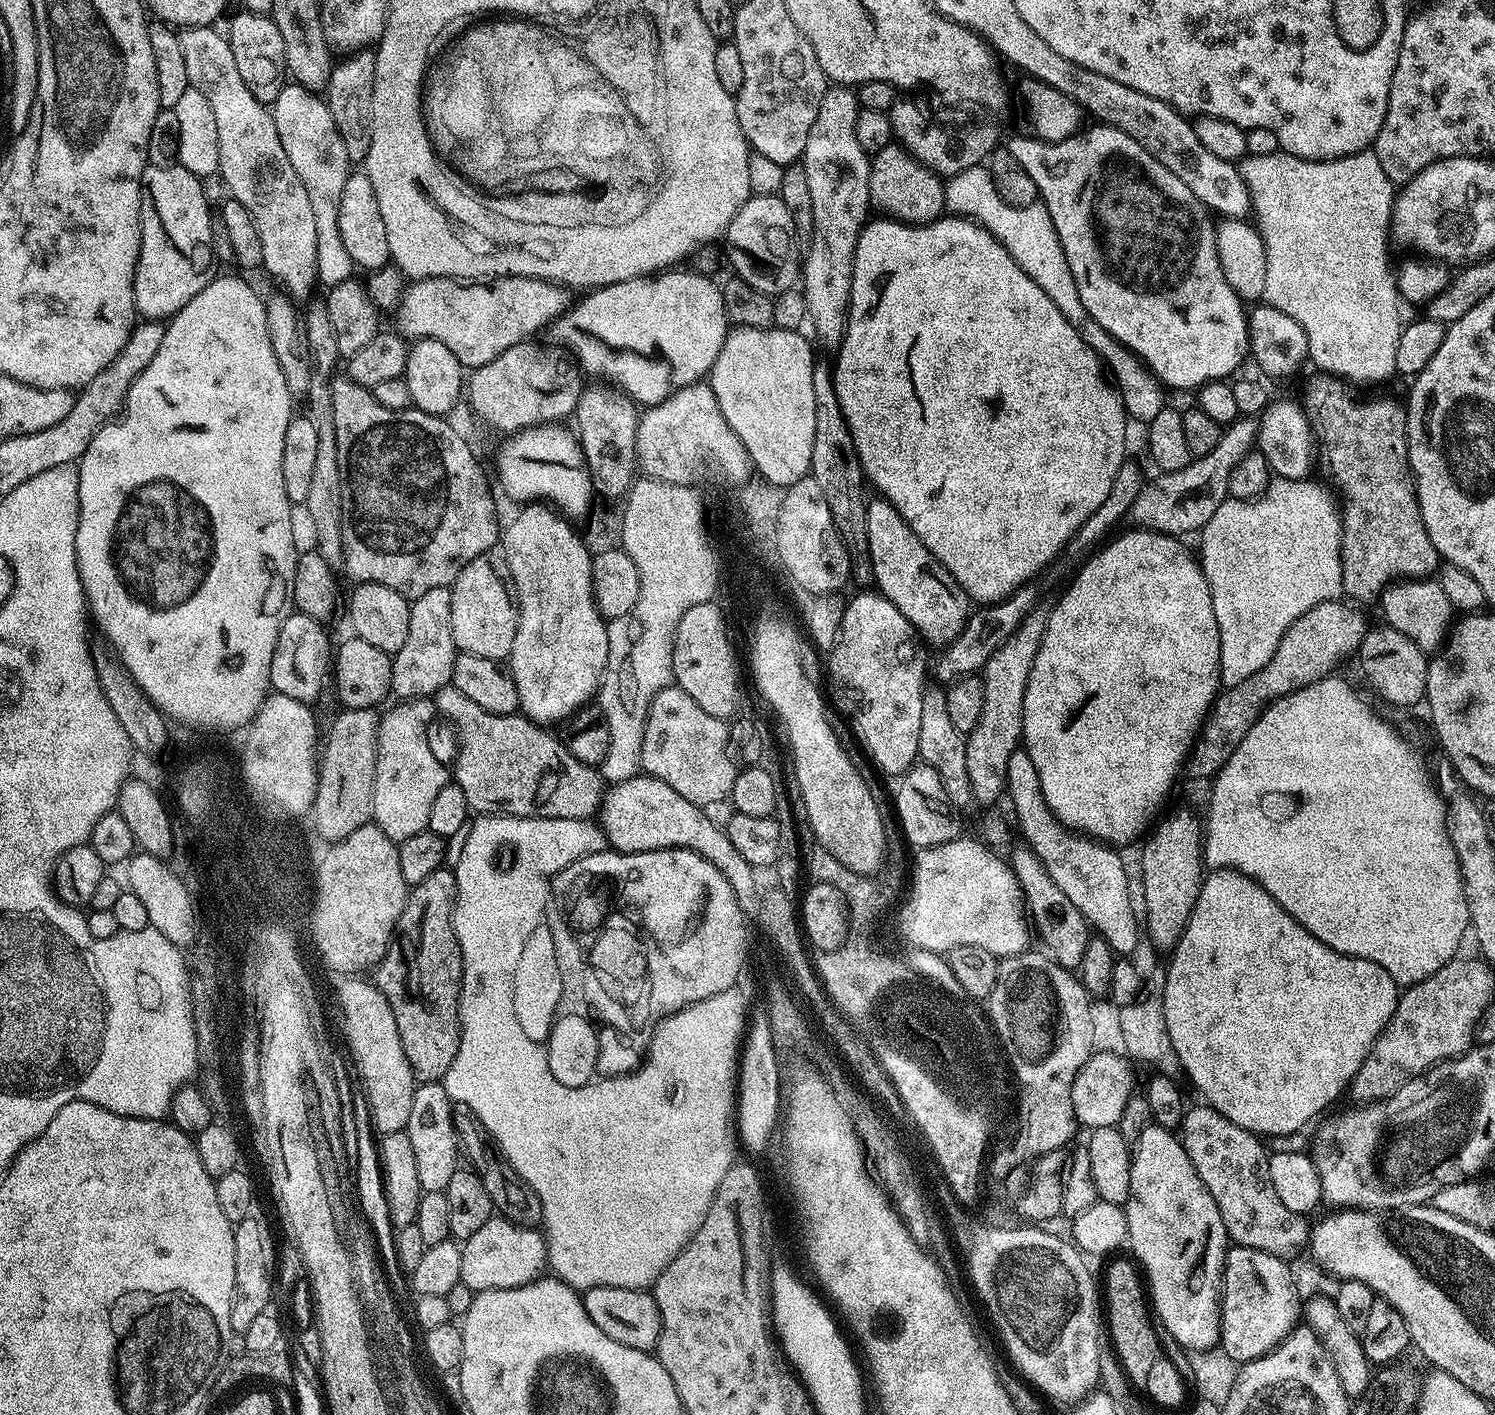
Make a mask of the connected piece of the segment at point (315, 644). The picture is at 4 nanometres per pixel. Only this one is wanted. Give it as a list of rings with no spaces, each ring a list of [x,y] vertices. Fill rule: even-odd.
[[[293,611],[292,615],[282,622],[282,630],[278,630],[278,642],[274,646],[274,658],[270,662],[271,691],[289,698],[313,702],[320,696],[324,688],[324,679],[330,676],[330,648],[328,652],[328,632],[321,621],[310,618],[306,614]]]

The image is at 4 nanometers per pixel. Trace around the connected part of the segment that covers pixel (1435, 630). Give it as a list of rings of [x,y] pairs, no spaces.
[[[1404,578],[1389,583],[1378,597],[1379,604],[1383,623],[1398,630],[1398,634],[1406,634],[1426,654],[1435,653],[1443,645],[1454,620],[1450,598],[1446,598],[1436,578]]]

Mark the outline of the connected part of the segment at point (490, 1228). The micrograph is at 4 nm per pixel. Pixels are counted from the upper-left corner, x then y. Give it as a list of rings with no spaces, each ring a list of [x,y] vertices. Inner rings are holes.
[[[499,1214],[493,1215],[492,1219],[486,1222],[486,1226],[470,1234],[470,1238],[463,1241],[460,1253],[462,1254],[460,1282],[470,1286],[474,1294],[533,1284],[545,1275],[548,1263],[545,1237],[536,1228],[524,1228],[521,1224],[505,1220]]]

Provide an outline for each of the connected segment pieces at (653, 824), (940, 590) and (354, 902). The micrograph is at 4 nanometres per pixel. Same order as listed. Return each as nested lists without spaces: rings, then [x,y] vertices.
[[[641,774],[607,789],[598,820],[609,845],[621,854],[653,852],[659,848],[689,848],[698,853],[722,870],[722,878],[730,882],[730,890],[734,890],[734,898],[738,898],[738,906],[745,917],[756,918],[759,914],[757,883],[754,882],[757,869],[738,852],[725,829],[704,816],[704,812],[701,805],[691,804],[661,780]]]
[[[883,498],[869,499],[866,510],[866,534],[868,535],[868,561],[872,564],[872,579],[881,596],[885,596],[908,621],[915,626],[917,632],[929,645],[947,646],[962,634],[970,615],[968,596],[958,586],[958,582],[926,550],[922,538],[914,534],[914,530],[893,508],[892,503]]]
[[[375,823],[362,826],[350,834],[350,838],[335,841],[319,857],[317,869],[320,905],[316,915],[316,932],[324,956],[336,968],[352,969],[371,963],[377,965],[386,954],[396,930],[396,923],[408,901],[410,885],[402,878],[402,866],[398,862],[397,841],[386,838],[386,834]]]

